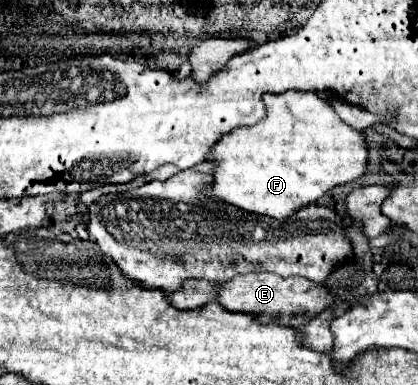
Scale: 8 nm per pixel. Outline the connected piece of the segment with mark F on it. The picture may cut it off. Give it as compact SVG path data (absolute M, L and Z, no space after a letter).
M315 91L265 95L267 117L253 127L225 135L211 155L217 159L213 197L247 213L287 219L299 207L317 203L329 189L357 181L367 171L365 133L339 119Z

